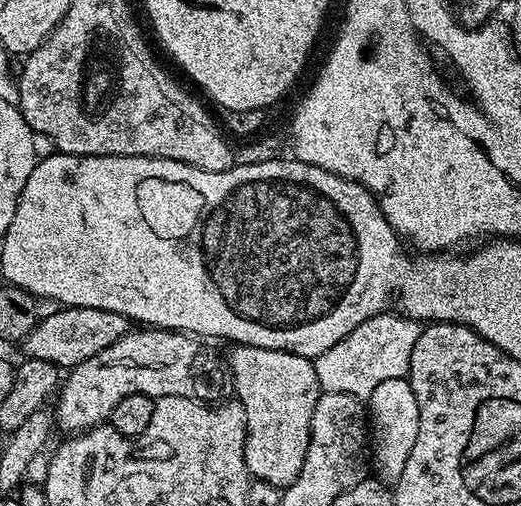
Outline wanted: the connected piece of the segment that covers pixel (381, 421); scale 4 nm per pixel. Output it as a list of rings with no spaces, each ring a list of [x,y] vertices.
[[[407,377],[385,379],[385,383],[377,383],[377,387],[373,387],[371,396],[366,398],[365,408],[369,418],[369,465],[374,480],[394,487],[401,479],[401,471],[405,471],[413,443],[417,443],[417,395],[413,395],[413,387]]]

